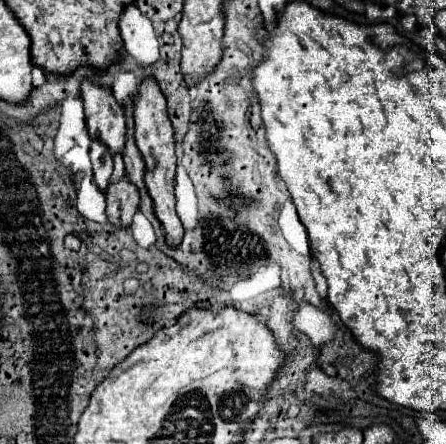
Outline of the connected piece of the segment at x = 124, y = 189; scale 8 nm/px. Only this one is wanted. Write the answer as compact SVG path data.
M122 177L118 183L112 183L108 187L106 203L108 203L108 207L106 207L108 221L116 229L126 229L126 227L130 227L132 217L138 211L140 197L138 197L136 187L126 177Z

